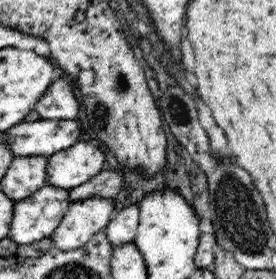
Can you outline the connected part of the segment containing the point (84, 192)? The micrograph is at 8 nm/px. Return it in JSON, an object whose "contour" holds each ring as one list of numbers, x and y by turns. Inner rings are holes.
{"contour":[[103,170,92,177,90,181,69,190,71,202,78,202,87,198,117,198,122,190,126,189,126,179,121,171]]}

